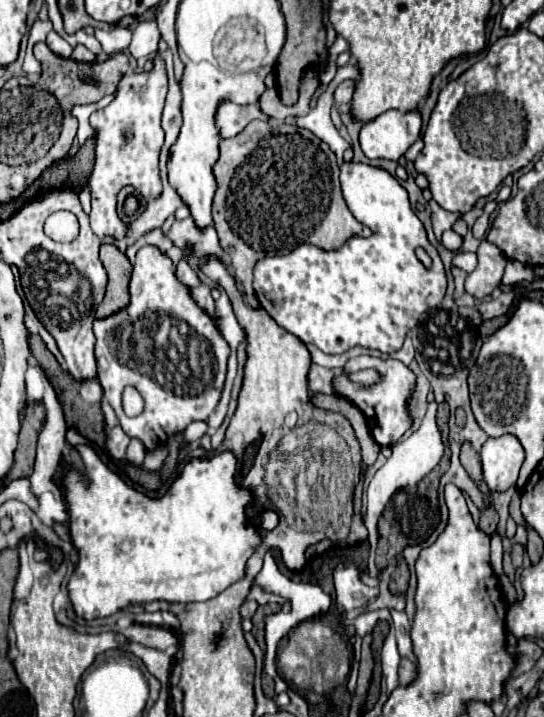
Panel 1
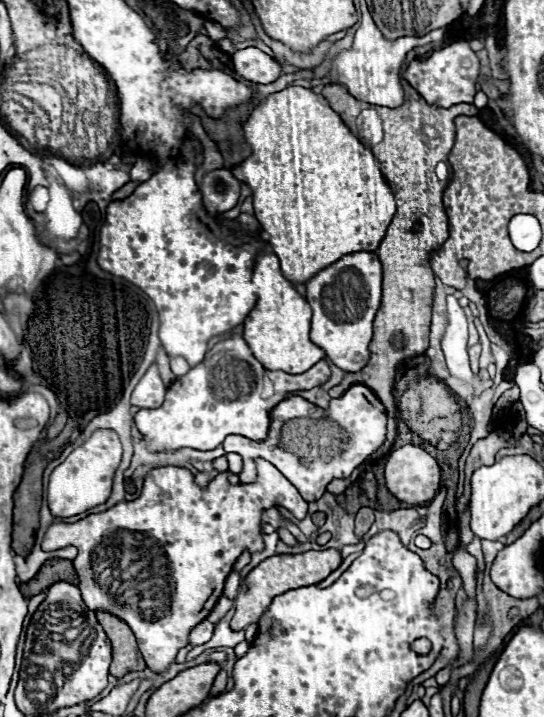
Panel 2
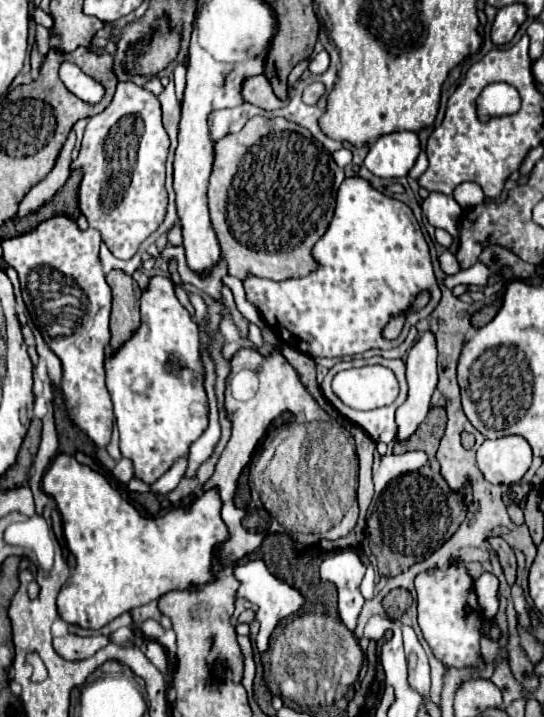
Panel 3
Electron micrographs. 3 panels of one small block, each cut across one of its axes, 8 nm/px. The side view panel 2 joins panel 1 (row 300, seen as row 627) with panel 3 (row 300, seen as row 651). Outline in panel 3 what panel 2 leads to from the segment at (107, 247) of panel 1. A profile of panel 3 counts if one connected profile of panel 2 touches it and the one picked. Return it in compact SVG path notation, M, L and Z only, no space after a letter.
M110 270L106 282L112 288L112 314L110 314L110 342L106 352L112 354L132 332L140 326L138 296L134 290L134 278L124 270Z

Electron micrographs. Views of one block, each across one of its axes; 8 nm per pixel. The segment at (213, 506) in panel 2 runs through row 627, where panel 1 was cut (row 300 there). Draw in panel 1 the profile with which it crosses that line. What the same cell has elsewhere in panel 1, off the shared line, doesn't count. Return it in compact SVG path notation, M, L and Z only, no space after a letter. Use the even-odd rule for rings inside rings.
M142 246L136 252L132 278L130 278L130 304L122 308L122 312L114 312L114 316L106 316L106 320L94 320L94 334L96 334L96 362L98 362L98 380L104 388L104 398L112 404L116 410L118 422L122 430L130 438L140 438L144 446L156 448L166 444L168 436L182 432L190 422L194 420L208 420L212 410L216 408L224 380L226 380L226 366L230 356L230 346L218 332L214 320L196 304L196 300L190 294L190 288L184 286L176 278L176 266L172 260L160 252L156 246ZM180 324L188 326L188 338L186 348L176 348L176 340L172 336L172 330L176 330ZM144 364L152 364L152 372L144 372ZM126 386L136 386L146 402L146 408L140 416L128 418L122 412L120 396Z

